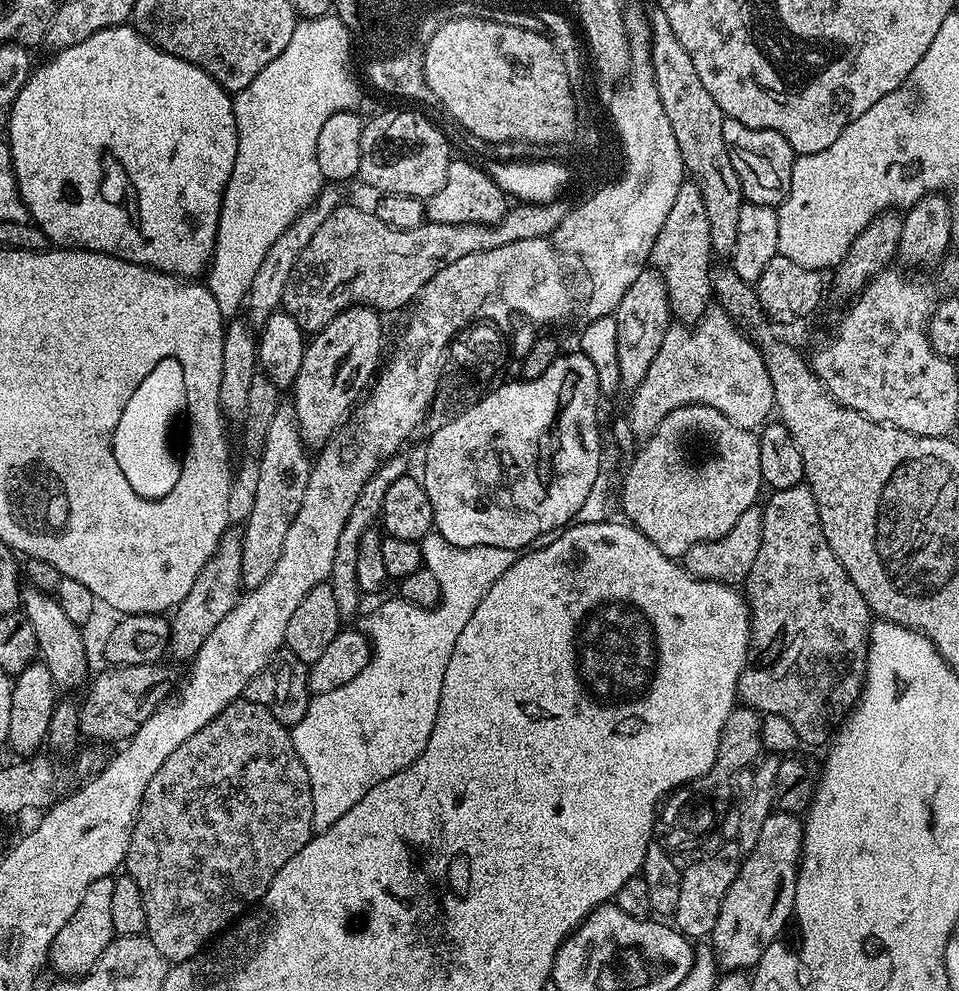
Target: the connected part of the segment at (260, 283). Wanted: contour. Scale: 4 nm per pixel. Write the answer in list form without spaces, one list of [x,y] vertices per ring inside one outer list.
[[[321,187],[320,195],[290,225],[286,230],[286,234],[281,234],[278,242],[274,242],[274,246],[270,246],[270,251],[267,252],[266,258],[262,258],[262,263],[259,264],[258,271],[254,274],[254,282],[250,282],[250,290],[246,301],[246,316],[248,312],[249,317],[247,316],[247,319],[253,325],[264,325],[270,316],[283,305],[286,286],[290,282],[290,274],[294,270],[298,258],[302,258],[302,250],[306,250],[310,238],[314,238],[314,234],[318,234],[318,226],[322,226],[322,222],[326,222],[329,214],[340,207],[342,203],[342,197],[340,197],[340,192],[336,188],[339,187]]]

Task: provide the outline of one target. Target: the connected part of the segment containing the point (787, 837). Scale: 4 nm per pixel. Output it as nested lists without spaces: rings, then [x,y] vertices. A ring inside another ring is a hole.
[[[773,811],[762,826],[762,834],[758,834],[758,842],[754,850],[743,857],[740,873],[730,882],[730,890],[726,890],[726,898],[722,898],[722,906],[718,914],[718,922],[714,922],[714,930],[710,937],[716,963],[724,970],[752,970],[762,958],[769,946],[781,939],[783,930],[794,916],[796,907],[796,869],[800,866],[800,847],[804,844],[804,825],[799,815],[790,812]]]

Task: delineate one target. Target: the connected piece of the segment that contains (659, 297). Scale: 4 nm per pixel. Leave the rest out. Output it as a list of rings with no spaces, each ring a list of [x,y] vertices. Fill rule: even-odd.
[[[645,270],[634,278],[630,290],[626,290],[622,302],[618,302],[616,311],[616,325],[618,326],[618,378],[620,388],[634,390],[642,382],[645,372],[658,354],[662,346],[662,338],[666,338],[666,330],[673,323],[674,315],[668,301],[667,286],[659,272]]]

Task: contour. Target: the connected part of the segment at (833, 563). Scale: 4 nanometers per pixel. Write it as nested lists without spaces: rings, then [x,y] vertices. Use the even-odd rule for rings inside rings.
[[[807,483],[790,486],[786,490],[775,490],[771,493],[768,504],[763,505],[764,517],[762,518],[762,546],[758,546],[758,558],[754,558],[754,566],[750,574],[744,579],[742,585],[743,595],[748,601],[748,611],[752,617],[752,637],[748,640],[748,661],[744,663],[742,674],[738,678],[736,695],[739,703],[746,708],[753,708],[761,714],[782,714],[794,731],[798,734],[801,745],[816,748],[819,744],[827,745],[834,729],[843,724],[848,713],[856,706],[864,687],[864,675],[868,669],[868,630],[870,627],[870,609],[862,598],[862,594],[850,582],[842,562],[830,550],[826,542],[826,534],[820,525],[818,505],[814,502],[814,494],[808,489]]]

